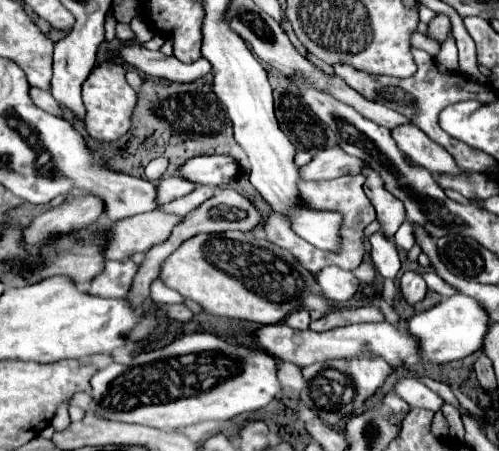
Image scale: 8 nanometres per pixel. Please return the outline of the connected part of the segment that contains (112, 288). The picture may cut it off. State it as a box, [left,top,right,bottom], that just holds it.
[86,259,138,299]

